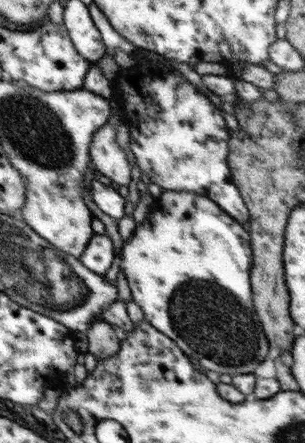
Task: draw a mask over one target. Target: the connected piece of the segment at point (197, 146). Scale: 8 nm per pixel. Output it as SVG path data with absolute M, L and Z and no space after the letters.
M139 54L134 65L126 69L120 68L113 81L113 89L118 94L119 119L128 127L128 147L140 171L144 172L152 183L159 185L162 191L202 195L217 202L234 221L248 222L248 211L236 191L230 169L226 167L226 127L220 111L210 103L208 97L196 93L192 85L186 83L182 74L164 59L166 58L156 54L156 57L150 60Z

